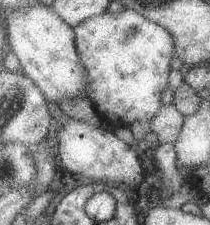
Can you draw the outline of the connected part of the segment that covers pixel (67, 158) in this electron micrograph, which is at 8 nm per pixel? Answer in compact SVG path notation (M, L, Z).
M70 119L58 133L59 155L69 174L78 174L94 181L112 181L128 185L138 184L144 178L146 166L140 162L140 147L128 146L114 134L114 127L86 124Z

